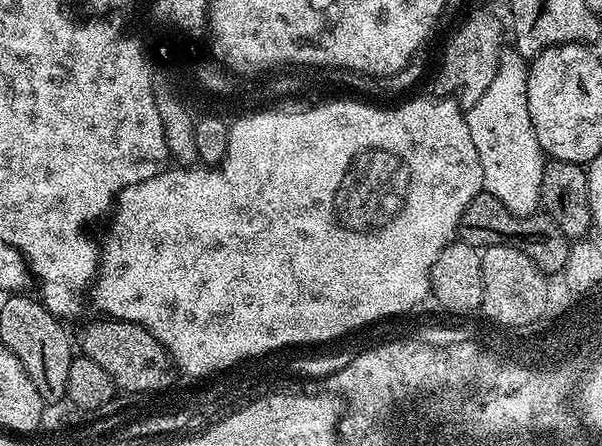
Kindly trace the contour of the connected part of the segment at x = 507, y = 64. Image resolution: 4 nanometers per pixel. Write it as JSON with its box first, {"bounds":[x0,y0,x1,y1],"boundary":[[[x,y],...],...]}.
{"bounds":[464,47,547,217],"boundary":[[[516,47],[502,48],[499,71],[495,71],[491,87],[483,91],[483,96],[474,105],[464,110],[483,167],[484,192],[495,195],[509,214],[519,217],[530,216],[541,205],[543,167],[547,160],[527,111],[529,66],[530,62]]]}

